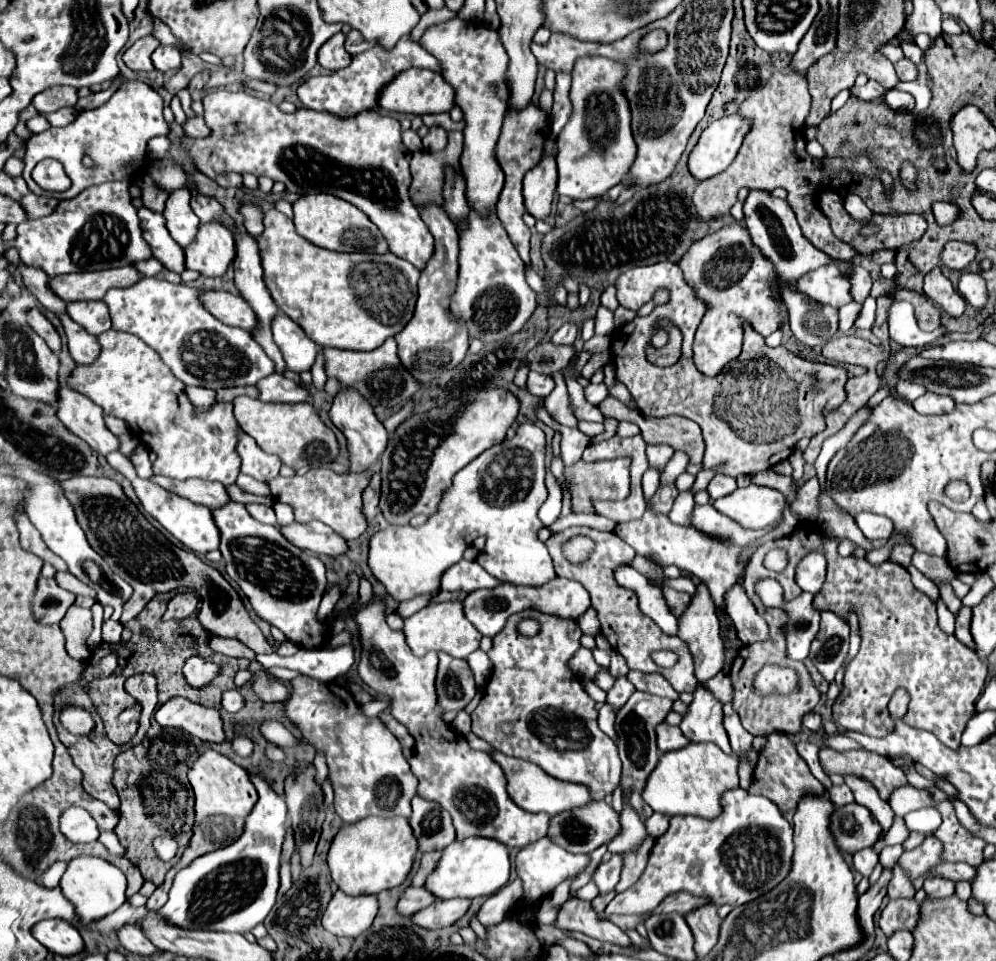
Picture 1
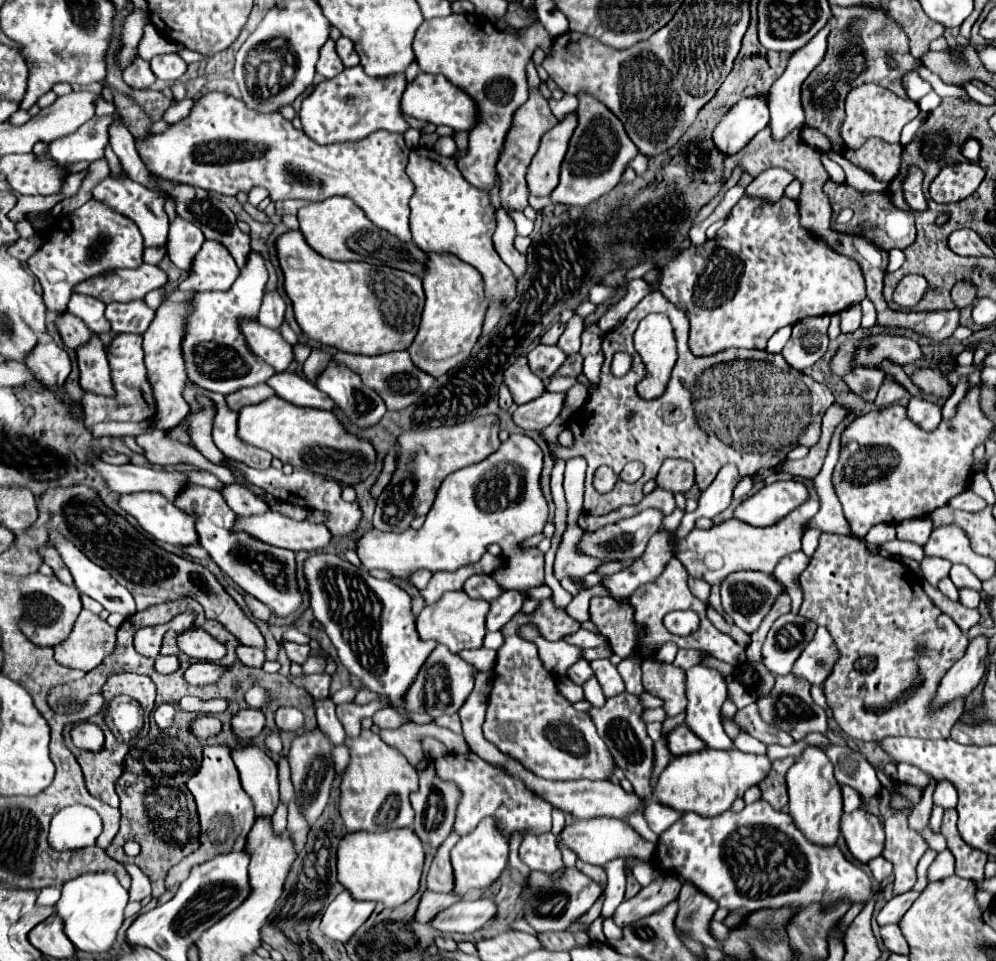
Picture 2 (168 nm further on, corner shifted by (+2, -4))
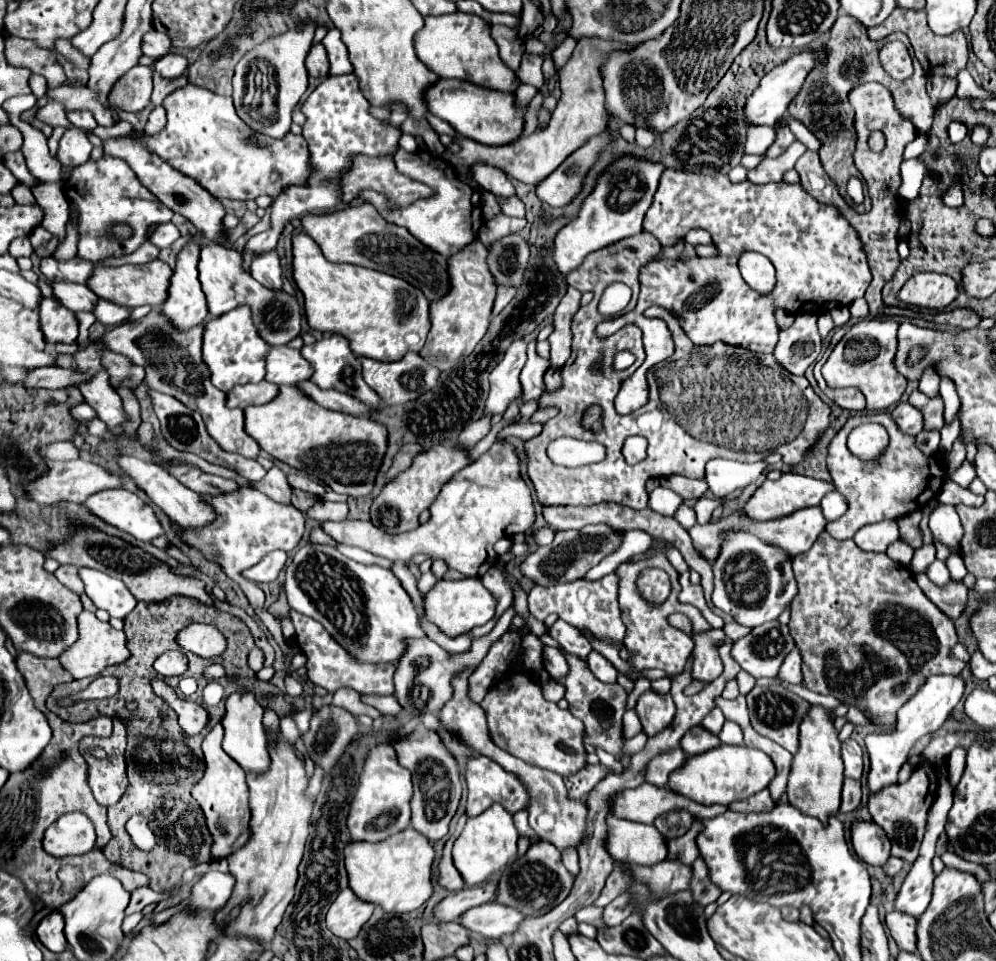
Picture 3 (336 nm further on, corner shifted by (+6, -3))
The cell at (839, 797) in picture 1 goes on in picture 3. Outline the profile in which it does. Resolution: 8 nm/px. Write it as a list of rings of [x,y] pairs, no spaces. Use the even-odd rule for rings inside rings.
[[[844,778],[844,788],[842,788],[842,806],[840,806],[840,812],[852,812],[858,808],[860,804],[860,796],[862,796],[862,790],[860,790],[860,782],[858,780],[852,780],[852,778]]]

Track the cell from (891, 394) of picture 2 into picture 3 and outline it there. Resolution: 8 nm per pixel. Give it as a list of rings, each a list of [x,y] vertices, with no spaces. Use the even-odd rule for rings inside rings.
[[[864,318],[858,324],[854,324],[844,338],[838,342],[838,346],[828,356],[822,376],[828,382],[830,388],[846,388],[856,386],[866,396],[866,410],[878,412],[886,410],[892,404],[898,404],[908,381],[894,366],[894,356],[898,348],[898,322],[896,320],[880,320],[880,318]]]

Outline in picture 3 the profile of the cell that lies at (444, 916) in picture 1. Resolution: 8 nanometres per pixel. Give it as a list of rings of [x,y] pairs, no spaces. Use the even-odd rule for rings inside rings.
[[[488,902],[486,906],[476,906],[474,910],[466,910],[466,914],[460,918],[462,926],[486,938],[500,938],[502,934],[512,934],[518,930],[518,924],[522,920],[524,914],[496,902]]]

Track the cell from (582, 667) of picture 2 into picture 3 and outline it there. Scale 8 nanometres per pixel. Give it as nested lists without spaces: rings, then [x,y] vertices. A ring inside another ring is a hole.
[[[544,646],[544,668],[552,678],[564,678],[568,674],[568,662],[562,650]]]

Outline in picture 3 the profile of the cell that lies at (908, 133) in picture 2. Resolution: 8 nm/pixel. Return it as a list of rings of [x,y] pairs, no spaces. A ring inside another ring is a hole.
[[[918,134],[917,137],[906,146],[903,160],[921,156],[926,151],[927,146],[926,136]]]

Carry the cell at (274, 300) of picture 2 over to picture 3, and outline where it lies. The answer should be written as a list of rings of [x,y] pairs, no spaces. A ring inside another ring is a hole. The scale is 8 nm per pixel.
[[[270,250],[252,262],[252,272],[250,272],[262,286],[270,290],[282,290],[282,266],[278,260],[276,250]]]

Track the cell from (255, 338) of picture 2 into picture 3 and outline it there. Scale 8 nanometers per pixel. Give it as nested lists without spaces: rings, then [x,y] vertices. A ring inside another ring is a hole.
[[[270,346],[266,354],[266,380],[274,384],[296,384],[308,380],[312,366],[302,358],[300,350],[290,346]]]

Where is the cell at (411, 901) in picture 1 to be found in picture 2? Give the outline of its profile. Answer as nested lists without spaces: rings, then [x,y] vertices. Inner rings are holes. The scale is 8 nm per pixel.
[[[426,891],[420,899],[420,905],[418,905],[418,911],[416,911],[416,921],[418,923],[430,923],[440,911],[448,909],[456,901],[460,901],[460,895],[456,895],[456,893]]]

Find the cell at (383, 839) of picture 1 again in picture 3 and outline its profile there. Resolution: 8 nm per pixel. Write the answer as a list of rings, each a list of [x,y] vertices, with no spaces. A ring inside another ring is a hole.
[[[406,828],[382,842],[348,842],[346,872],[348,886],[358,898],[382,906],[386,912],[412,912],[432,894],[432,860],[434,850],[428,838],[414,828]]]

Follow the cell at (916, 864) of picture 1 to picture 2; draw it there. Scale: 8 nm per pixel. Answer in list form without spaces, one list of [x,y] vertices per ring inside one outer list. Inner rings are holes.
[[[946,849],[946,851],[938,853],[936,859],[934,859],[934,863],[930,865],[930,869],[928,869],[928,881],[940,881],[940,879],[946,879],[950,875],[954,875],[954,857]]]

